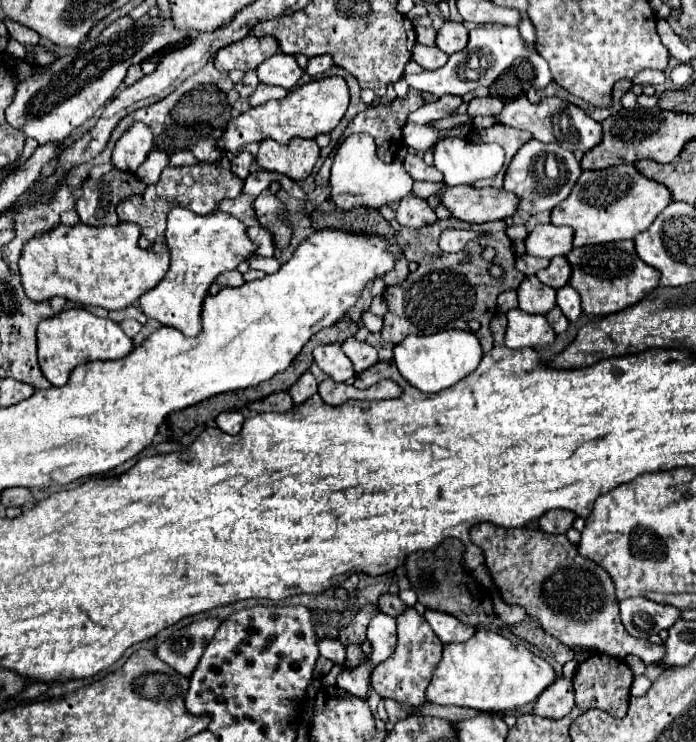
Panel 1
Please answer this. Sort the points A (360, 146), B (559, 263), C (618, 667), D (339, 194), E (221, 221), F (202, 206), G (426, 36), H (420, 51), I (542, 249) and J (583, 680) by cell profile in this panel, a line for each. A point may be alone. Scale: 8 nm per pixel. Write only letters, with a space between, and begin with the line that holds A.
A D
B
C J
E
F
G
H
I

